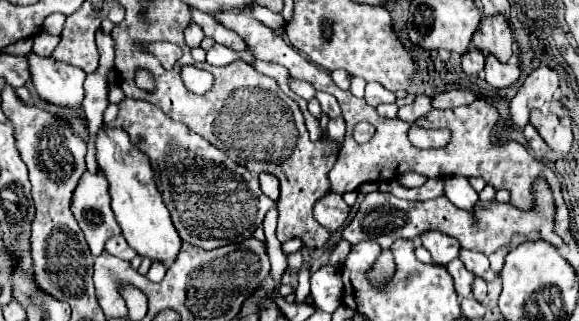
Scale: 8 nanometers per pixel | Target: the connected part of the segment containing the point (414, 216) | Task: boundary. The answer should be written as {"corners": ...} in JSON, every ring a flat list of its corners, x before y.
{"corners":[[537,180,537,184,533,184,533,208,531,210,521,210,513,204,501,204,497,200,491,200,491,202,477,202,473,206,473,212,467,212,455,206,445,196,427,200,427,202,409,202,409,200,395,198,389,192,371,192,361,202,359,212,355,214,353,222,343,230,343,238,349,240,351,244,373,240,383,250,385,248,389,250,389,244,393,244,395,240,399,238,417,240,423,232,429,232,429,230,439,230,443,234,449,234,457,238,465,250,481,252,485,256,491,256,499,248,509,246,513,236,517,234,525,238,529,234,539,234,541,240,553,244,555,248,563,246,563,240,555,234,555,200,545,180]]}

